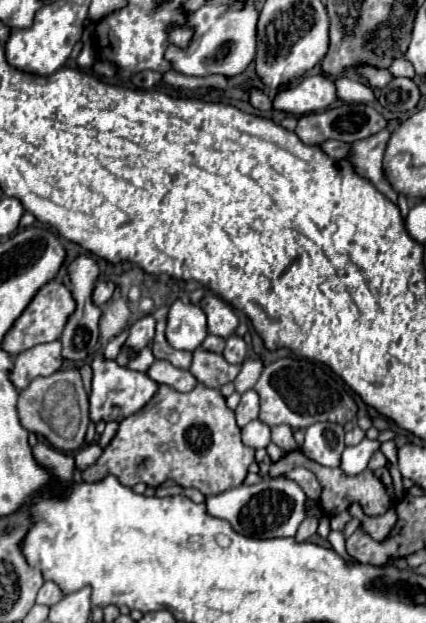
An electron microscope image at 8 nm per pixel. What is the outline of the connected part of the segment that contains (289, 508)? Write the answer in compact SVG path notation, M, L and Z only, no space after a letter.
M267 479L257 485L239 485L229 491L207 497L207 513L231 523L231 527L247 537L271 539L293 537L299 523L305 519L305 493L289 479Z

